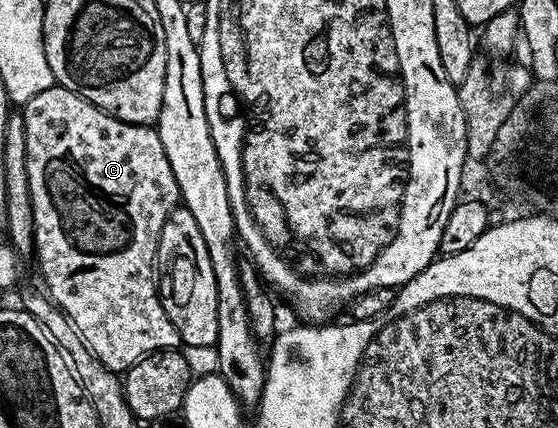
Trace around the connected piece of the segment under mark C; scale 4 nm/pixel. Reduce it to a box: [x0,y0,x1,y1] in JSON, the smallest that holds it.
[23,84,182,372]

